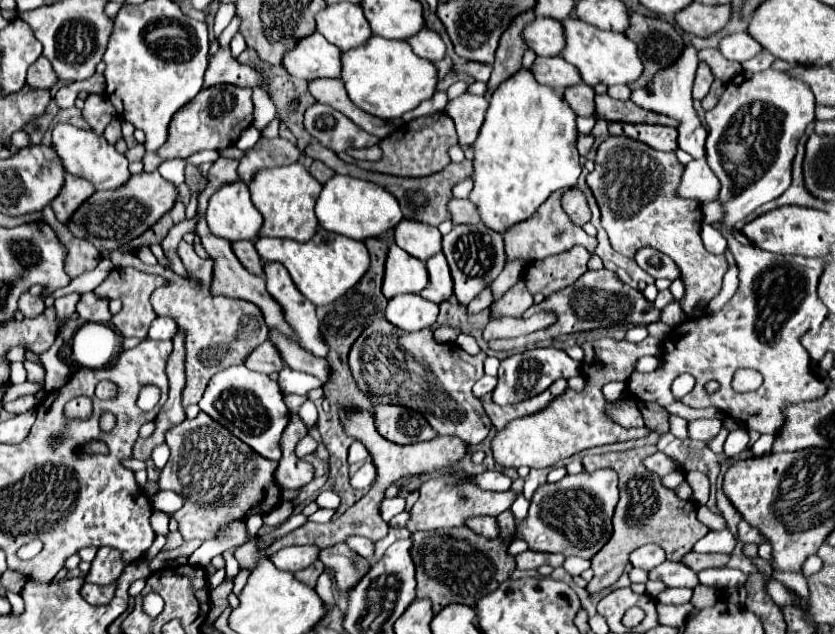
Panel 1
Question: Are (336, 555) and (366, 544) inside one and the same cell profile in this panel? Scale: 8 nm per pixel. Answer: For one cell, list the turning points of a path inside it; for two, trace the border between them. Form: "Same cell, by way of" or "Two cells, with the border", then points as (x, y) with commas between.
Two cells, with the border (346, 542), (348, 544), (348, 547), (350, 547), (352, 551), (358, 553), (360, 557), (372, 561)

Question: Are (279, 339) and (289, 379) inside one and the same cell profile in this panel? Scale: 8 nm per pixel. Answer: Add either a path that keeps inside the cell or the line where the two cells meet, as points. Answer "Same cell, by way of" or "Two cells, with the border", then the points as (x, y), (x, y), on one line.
Two cells, with the border (285, 366), (291, 367), (296, 371), (303, 371), (309, 373), (310, 375), (315, 375), (315, 378), (321, 379), (321, 382), (324, 384)

